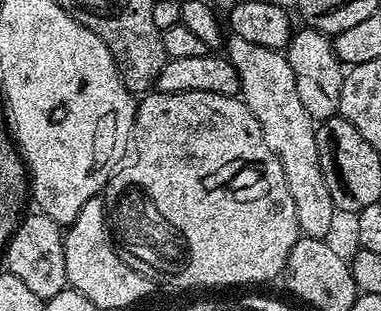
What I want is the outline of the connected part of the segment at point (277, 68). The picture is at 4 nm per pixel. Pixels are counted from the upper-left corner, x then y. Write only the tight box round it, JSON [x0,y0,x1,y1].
[225,34,336,239]

